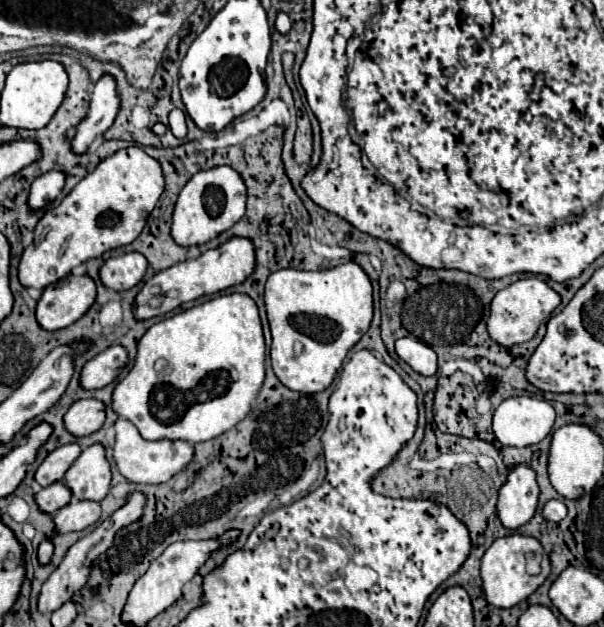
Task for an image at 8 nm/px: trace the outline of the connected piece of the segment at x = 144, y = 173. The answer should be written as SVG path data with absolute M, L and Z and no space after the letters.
M129 147L107 157L95 167L93 173L89 173L85 179L81 179L81 183L77 183L77 187L59 203L59 207L47 211L41 217L41 221L35 227L35 241L29 247L25 247L21 255L19 283L23 287L45 289L47 285L57 283L59 279L69 275L73 267L85 263L87 259L99 257L109 249L133 243L143 231L145 221L153 211L157 199L161 197L163 189L165 189L165 179L163 179L161 165L153 157L149 157L143 149Z

